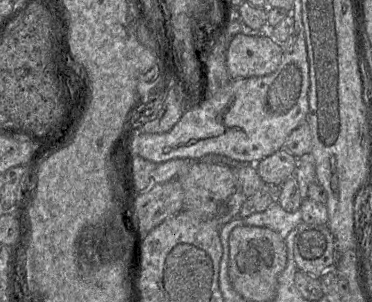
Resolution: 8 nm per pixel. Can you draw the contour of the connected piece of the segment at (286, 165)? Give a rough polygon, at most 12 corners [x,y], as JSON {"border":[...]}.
{"border":[[283,147],[258,162],[264,183],[281,186],[298,158]]}

